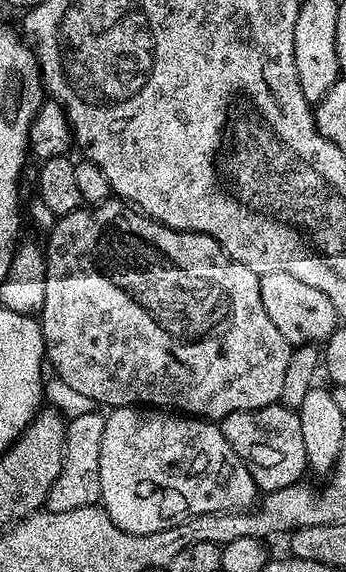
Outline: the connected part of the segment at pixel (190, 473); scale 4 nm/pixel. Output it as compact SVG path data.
M114 407L105 419L103 430L102 447L100 448L99 460L100 492L101 505L104 507L111 520L117 527L128 534L147 535L151 532L165 531L169 527L177 526L179 523L186 522L187 519L199 514L218 514L229 513L232 510L248 510L256 505L259 491L254 483L254 478L250 470L246 468L245 462L231 448L231 444L223 436L221 427L218 423L210 419L200 419L196 416L184 416L175 412L166 412L155 408L144 407Z

